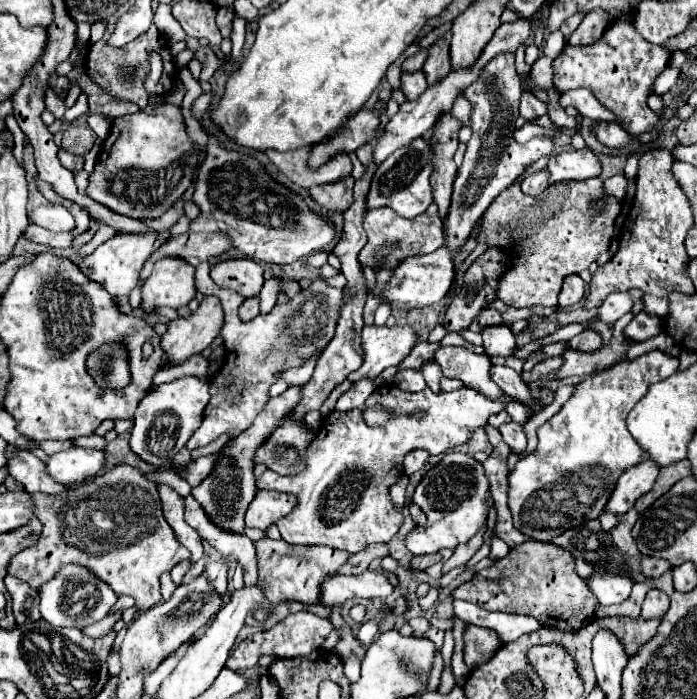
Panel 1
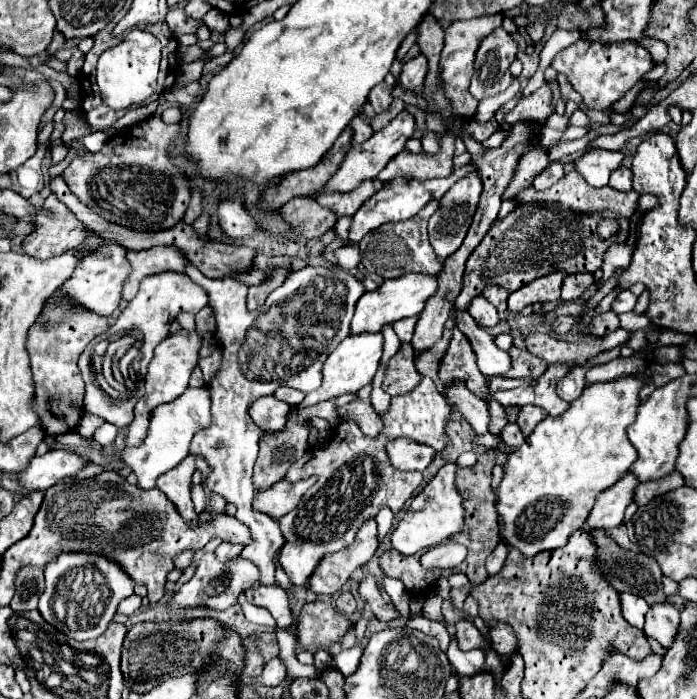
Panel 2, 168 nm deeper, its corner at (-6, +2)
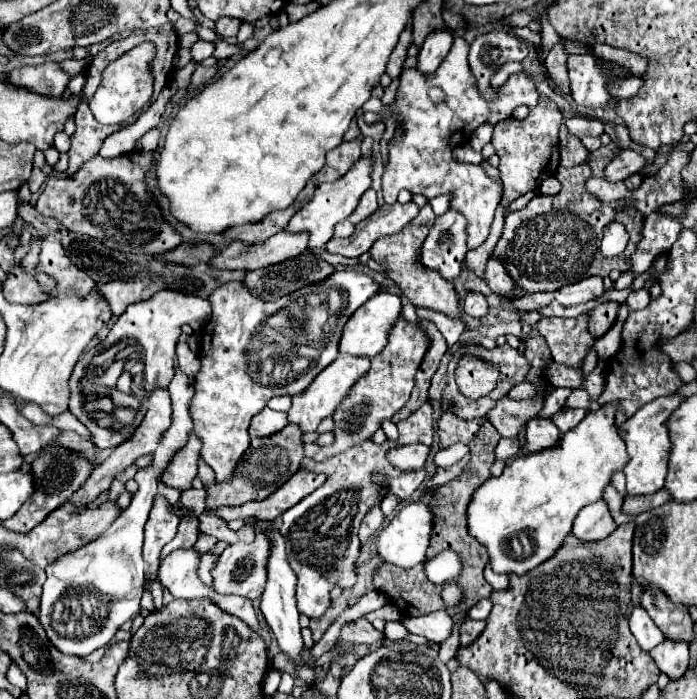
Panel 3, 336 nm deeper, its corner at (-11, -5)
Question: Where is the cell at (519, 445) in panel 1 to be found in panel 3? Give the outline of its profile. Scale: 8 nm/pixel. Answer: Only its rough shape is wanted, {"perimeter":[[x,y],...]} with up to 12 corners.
{"perimeter":[[501,439],[495,449],[497,459],[521,453],[519,439]]}

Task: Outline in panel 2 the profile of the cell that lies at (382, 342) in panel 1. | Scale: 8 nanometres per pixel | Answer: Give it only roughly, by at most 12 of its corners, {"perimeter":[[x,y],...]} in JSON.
{"perimeter":[[382,334],[348,336],[326,358],[308,408],[372,384]]}

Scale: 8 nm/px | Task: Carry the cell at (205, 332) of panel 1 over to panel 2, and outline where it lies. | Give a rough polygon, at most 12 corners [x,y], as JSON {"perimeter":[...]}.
{"perimeter":[[200,336],[162,340],[144,376],[144,396],[124,438],[142,444],[150,414],[186,388]]}

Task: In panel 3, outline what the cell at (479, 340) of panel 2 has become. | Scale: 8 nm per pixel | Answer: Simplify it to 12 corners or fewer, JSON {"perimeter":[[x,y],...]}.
{"perimeter":[[427,203],[371,259],[417,307],[463,321],[453,281],[419,263],[435,221]]}

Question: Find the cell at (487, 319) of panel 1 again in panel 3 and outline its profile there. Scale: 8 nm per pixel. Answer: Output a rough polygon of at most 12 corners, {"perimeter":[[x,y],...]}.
{"perimeter":[[495,257],[483,279],[501,301],[511,301],[515,283]]}

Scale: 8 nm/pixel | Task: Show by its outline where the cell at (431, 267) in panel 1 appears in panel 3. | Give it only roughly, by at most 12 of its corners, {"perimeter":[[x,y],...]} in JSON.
{"perimeter":[[373,295],[347,321],[339,353],[375,357],[403,311]]}

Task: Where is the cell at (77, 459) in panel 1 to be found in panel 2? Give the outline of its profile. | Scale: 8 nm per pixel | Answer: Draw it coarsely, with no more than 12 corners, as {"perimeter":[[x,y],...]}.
{"perimeter":[[64,450],[34,456],[14,478],[22,492],[48,490],[84,462]]}

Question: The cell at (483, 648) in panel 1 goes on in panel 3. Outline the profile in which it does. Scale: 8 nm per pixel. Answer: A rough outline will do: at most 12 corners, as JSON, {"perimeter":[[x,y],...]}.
{"perimeter":[[467,619],[461,647],[469,647],[485,629],[485,621]]}

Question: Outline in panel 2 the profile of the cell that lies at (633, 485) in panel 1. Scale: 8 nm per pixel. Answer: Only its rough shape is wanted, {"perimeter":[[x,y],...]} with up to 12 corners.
{"perimeter":[[626,474],[596,496],[586,528],[622,524],[638,480]]}

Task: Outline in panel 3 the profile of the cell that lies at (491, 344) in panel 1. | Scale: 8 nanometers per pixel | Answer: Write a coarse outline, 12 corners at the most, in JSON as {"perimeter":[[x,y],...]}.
{"perimeter":[[469,293],[463,311],[475,319],[489,313],[483,293]]}

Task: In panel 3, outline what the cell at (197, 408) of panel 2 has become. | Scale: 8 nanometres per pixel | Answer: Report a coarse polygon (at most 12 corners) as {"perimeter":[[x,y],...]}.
{"perimeter":[[193,379],[169,383],[173,423],[131,505],[45,569],[39,621],[87,657],[141,611],[143,527],[187,445]]}

